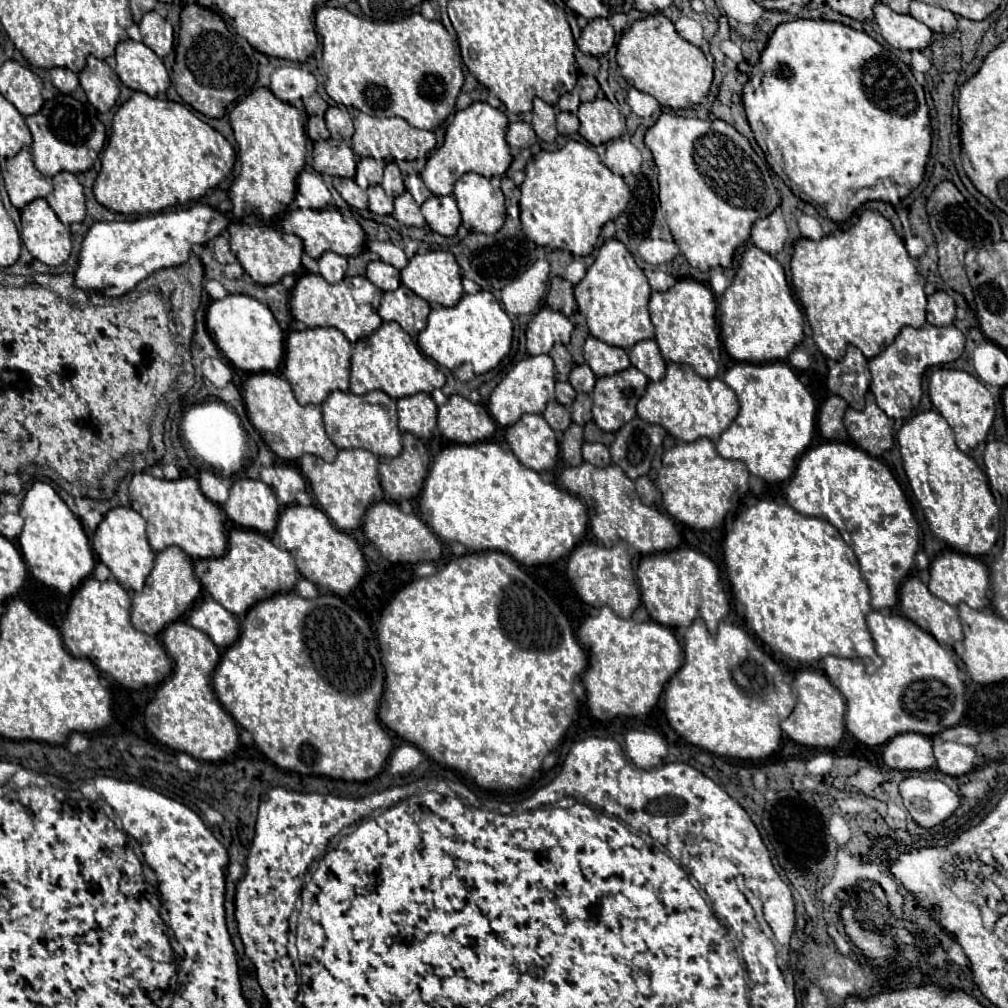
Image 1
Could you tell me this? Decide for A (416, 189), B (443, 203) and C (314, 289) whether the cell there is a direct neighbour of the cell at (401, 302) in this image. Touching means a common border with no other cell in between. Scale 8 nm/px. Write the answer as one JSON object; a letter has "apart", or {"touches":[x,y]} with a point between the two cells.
{"A":"apart","B":"apart","C":{"touches":[379,307]}}

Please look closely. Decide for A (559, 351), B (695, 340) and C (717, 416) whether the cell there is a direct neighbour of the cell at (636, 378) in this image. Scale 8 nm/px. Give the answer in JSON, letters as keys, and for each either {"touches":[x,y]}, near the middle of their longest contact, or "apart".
{"A":"apart","B":"apart","C":{"touches":[640,398]}}

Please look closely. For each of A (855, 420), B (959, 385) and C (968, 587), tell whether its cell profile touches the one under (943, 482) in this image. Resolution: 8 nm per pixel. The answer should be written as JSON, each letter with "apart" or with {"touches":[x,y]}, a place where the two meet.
{"A":{"touches":[894,435]},"B":{"touches":[951,430]},"C":{"touches":[964,554]}}

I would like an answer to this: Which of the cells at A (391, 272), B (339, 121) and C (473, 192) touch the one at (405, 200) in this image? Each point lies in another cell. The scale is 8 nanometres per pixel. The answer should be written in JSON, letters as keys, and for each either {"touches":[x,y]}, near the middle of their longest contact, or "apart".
{"A":"apart","B":"apart","C":"apart"}

